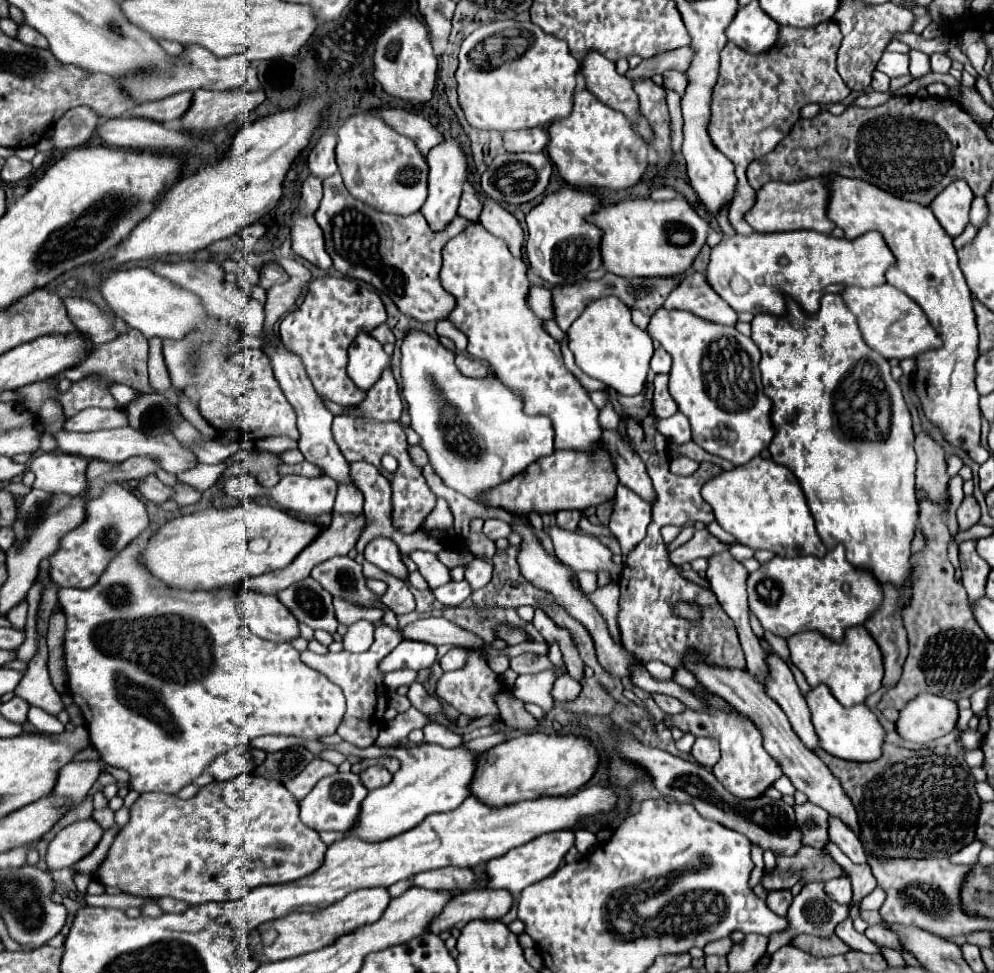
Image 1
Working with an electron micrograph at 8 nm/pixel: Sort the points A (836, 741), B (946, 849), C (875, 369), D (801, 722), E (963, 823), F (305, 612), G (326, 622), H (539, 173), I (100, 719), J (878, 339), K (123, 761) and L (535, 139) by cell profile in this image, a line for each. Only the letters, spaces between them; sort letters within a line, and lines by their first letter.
A
B E
C
D
F G
H
I K
J
L

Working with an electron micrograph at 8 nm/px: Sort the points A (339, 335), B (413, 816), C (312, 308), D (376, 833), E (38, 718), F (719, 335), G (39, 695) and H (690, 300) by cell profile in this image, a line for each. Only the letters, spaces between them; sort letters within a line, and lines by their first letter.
A C
B D
E
F
G
H

